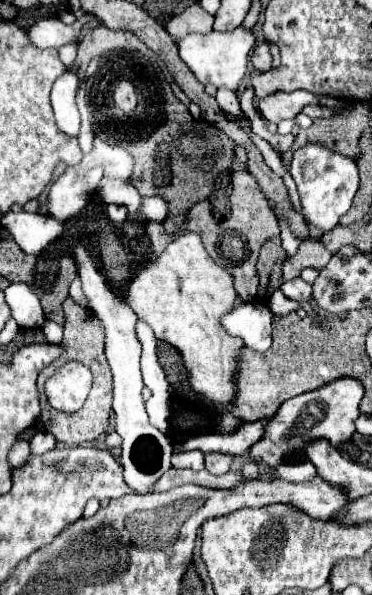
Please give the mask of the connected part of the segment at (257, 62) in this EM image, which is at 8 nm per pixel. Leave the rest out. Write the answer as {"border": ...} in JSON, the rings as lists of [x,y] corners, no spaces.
{"border":[[[266,43],[254,47],[252,65],[254,65],[256,71],[270,71],[270,67],[272,67],[272,53],[270,53],[270,47]]]}

